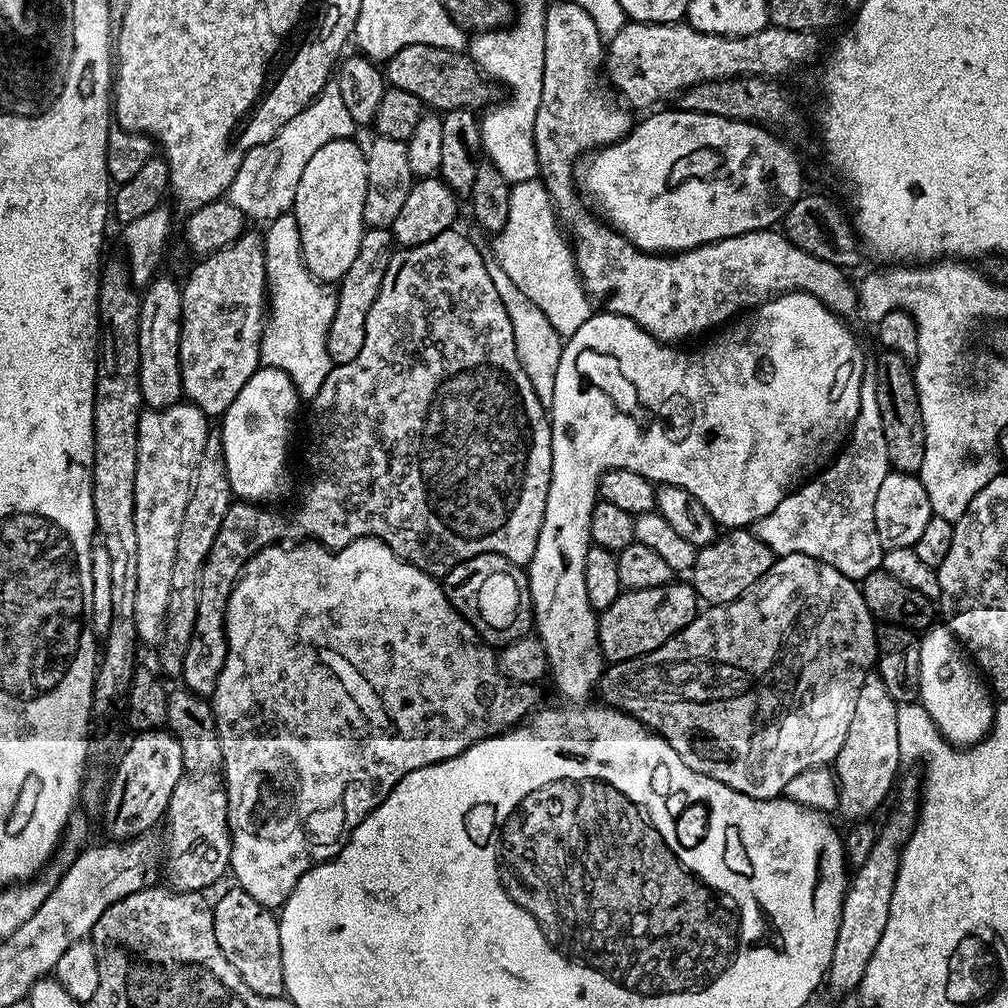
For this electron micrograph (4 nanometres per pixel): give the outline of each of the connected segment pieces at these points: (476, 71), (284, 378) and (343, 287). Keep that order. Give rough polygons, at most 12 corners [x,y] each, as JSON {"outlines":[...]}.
{"outlines":[[[406,46],[382,71],[441,113],[487,109],[493,81],[472,57]],[[257,368],[219,421],[233,497],[284,488],[298,397]],[[365,227],[338,282],[326,334],[333,365],[358,358],[394,241]]]}

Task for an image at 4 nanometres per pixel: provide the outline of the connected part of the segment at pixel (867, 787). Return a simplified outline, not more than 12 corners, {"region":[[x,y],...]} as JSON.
{"region":[[870,674],[834,761],[839,815],[893,795],[898,705]]}

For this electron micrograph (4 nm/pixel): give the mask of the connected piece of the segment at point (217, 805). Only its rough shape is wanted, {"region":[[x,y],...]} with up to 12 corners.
{"region":[[216,778],[170,794],[162,876],[208,890],[229,871],[228,794]]}

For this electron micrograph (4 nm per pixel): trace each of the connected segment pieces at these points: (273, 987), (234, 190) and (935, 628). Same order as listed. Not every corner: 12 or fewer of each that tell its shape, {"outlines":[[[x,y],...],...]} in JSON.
{"outlines":[[[238,886],[214,900],[214,938],[242,982],[284,996],[280,922]],[[328,83],[242,158],[227,200],[271,222],[306,162],[358,125]],[[943,622],[920,636],[920,698],[953,746],[996,716],[980,669]]]}

